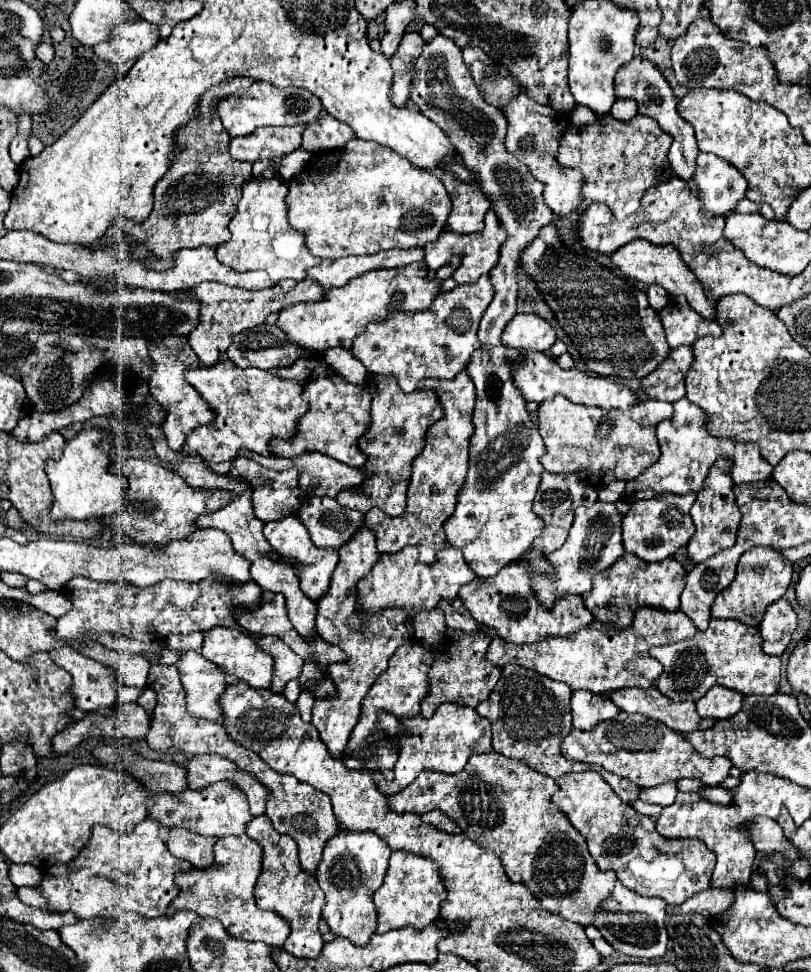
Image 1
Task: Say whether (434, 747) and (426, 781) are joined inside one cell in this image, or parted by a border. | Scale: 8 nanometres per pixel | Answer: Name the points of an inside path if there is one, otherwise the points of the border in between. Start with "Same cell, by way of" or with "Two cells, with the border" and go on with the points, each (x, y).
Two cells, with the border (387, 797), (394, 796), (401, 792), (401, 790), (404, 790), (421, 772), (435, 771), (455, 775), (464, 770), (469, 758), (474, 753), (489, 752)

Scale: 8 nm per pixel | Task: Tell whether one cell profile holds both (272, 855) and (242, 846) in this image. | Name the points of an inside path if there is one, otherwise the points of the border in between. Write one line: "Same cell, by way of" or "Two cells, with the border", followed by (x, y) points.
Two cells, with the border (245, 833), (257, 844), (260, 844), (263, 851), (262, 874), (259, 876), (259, 880), (257, 880), (254, 891), (256, 905), (261, 909)

